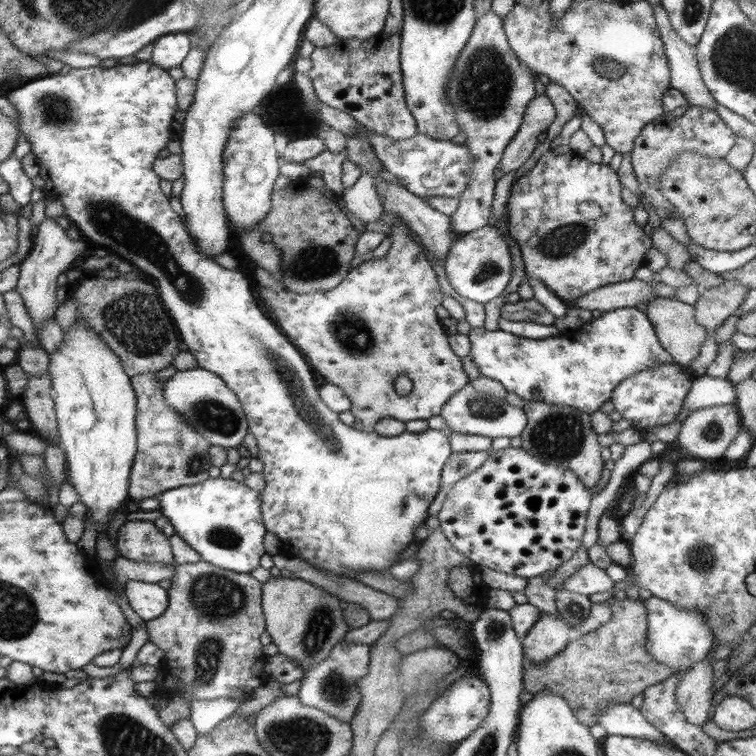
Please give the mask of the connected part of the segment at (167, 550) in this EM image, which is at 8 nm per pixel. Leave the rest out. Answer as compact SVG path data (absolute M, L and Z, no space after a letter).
M139 520L126 521L119 527L116 549L118 549L118 556L126 560L162 564L162 566L175 564L172 560L171 544L168 542L168 538L157 530L154 522Z

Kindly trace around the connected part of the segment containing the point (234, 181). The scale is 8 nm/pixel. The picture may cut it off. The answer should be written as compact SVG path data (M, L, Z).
M252 112L243 114L232 125L224 148L224 205L235 235L241 230L251 230L265 218L271 206L271 186L277 172L277 154L273 150L273 132L259 116Z

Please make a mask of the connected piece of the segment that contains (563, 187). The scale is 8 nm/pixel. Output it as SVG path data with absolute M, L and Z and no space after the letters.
M548 150L541 155L535 165L529 169L527 173L513 182L508 193L508 195L510 195L507 203L509 209L508 234L515 241L515 244L519 246L525 276L539 279L540 282L546 286L548 291L552 292L566 304L575 301L577 297L581 297L581 295L585 293L589 293L605 285L633 279L633 272L643 264L643 254L648 252L652 240L649 240L649 236L645 236L643 230L633 222L631 208L623 204L623 199L622 196L619 196L619 192L622 192L621 184L619 184L619 180L617 180L617 174L613 172L613 169L611 169L609 165L591 163L585 160L579 153L571 150L559 155L555 155L553 151Z

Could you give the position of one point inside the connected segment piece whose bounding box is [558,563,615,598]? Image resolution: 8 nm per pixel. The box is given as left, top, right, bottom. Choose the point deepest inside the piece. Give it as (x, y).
(587, 580)

